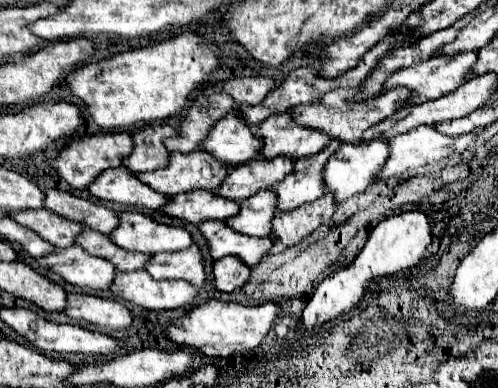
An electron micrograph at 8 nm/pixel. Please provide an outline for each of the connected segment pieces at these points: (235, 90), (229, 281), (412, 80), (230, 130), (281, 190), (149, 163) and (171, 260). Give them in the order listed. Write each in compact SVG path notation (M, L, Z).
M228 77L222 81L224 93L228 93L236 103L248 105L262 103L272 89L276 89L276 83L266 77Z
M224 257L214 261L212 265L212 283L216 291L232 293L234 289L242 287L250 275L248 265L240 263L238 257Z
M476 51L470 53L458 53L458 55L448 55L448 57L436 57L436 59L428 59L428 61L420 61L414 63L408 69L400 69L396 73L392 73L392 77L388 77L388 81L384 83L384 89L380 91L386 93L392 87L408 87L410 91L416 91L416 95L412 95L412 99L408 99L408 103L424 103L430 99L438 99L442 95L452 93L456 87L460 87L464 83L464 79L470 77L470 67L476 63Z
M228 113L216 121L206 139L202 141L202 151L216 157L226 167L236 167L258 157L262 143L254 135L254 129L244 123L244 119Z
M330 141L324 151L310 155L308 159L298 159L294 163L292 173L284 181L280 181L272 187L276 193L276 199L278 199L280 213L292 211L304 203L312 203L320 195L324 195L324 183L322 183L324 161L338 147L340 147L340 141Z
M152 123L152 125L146 125L142 131L132 133L134 149L124 159L122 165L134 173L162 169L168 163L168 155L170 155L162 145L162 139L172 135L176 135L176 129L162 123Z
M196 245L176 253L156 253L148 259L144 269L154 279L182 279L196 287L206 283L202 255Z

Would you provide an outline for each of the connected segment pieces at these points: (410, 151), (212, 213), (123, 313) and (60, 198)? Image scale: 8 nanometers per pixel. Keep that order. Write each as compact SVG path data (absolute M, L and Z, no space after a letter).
M420 125L404 135L396 135L394 139L390 139L390 155L388 155L388 163L384 163L384 167L380 169L380 173L376 173L376 179L374 181L384 181L384 179L390 179L390 177L396 177L408 169L414 169L414 167L422 167L422 165L428 165L428 163L434 163L434 161L440 161L452 153L462 153L466 147L472 145L472 141L476 139L478 133L468 133L468 135L460 135L460 137L446 137L446 135L440 135L432 125Z
M192 191L174 195L162 209L164 215L188 223L204 223L204 221L226 221L238 211L238 203L230 199L220 199L208 191Z
M82 293L68 295L64 315L74 321L84 321L110 329L124 329L132 323L130 311L118 301L102 299L94 295L82 295Z
M50 189L44 197L44 209L86 225L88 229L94 231L102 231L104 235L108 235L116 225L118 225L118 217L114 211L106 209L104 205L96 205L92 201L86 199L78 199L66 191L60 189Z

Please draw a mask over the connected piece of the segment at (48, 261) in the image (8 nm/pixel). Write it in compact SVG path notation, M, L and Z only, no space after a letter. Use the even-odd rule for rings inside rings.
M68 247L68 249L56 249L42 259L38 259L40 267L52 269L56 275L60 275L66 283L76 287L88 287L94 291L108 289L114 275L118 273L112 263L106 259L88 255L82 247Z

